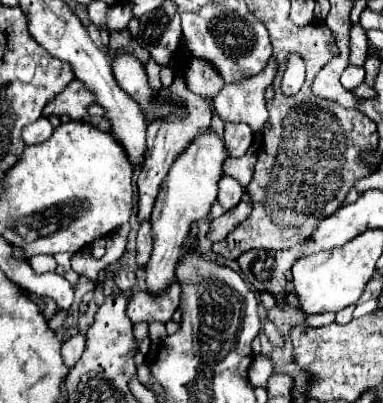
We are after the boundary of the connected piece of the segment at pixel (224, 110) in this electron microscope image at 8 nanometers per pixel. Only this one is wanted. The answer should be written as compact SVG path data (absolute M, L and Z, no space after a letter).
M270 58L264 72L240 80L236 84L226 84L218 96L212 100L212 110L222 122L244 122L258 136L262 124L268 118L264 90L274 82L278 72L278 60Z

